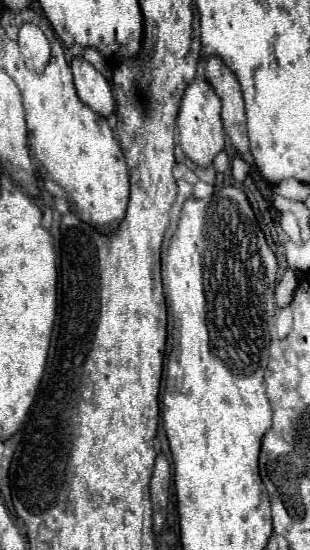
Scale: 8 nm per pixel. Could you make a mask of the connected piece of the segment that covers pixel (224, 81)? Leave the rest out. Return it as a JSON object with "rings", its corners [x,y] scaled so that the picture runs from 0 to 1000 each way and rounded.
{"rings":[[[665,104],[665,125],[658,140],[697,165],[697,173],[716,184],[716,227],[723,242],[742,253],[800,253],[794,249],[794,213],[787,213],[787,184],[781,184],[781,165],[774,151],[755,140],[755,133],[723,118],[710,104]]]}

